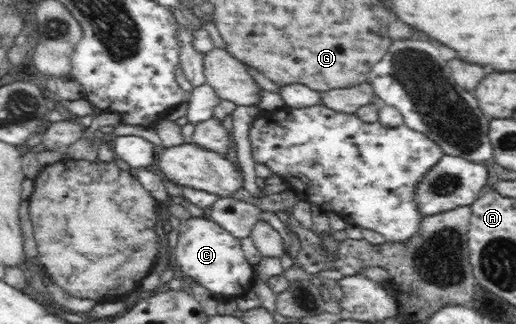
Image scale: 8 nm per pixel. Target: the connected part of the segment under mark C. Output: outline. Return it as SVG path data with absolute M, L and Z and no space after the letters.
M203 217L181 220L178 228L179 236L175 238L177 244L172 255L177 274L191 279L215 294L225 294L225 298L231 298L231 294L247 293L247 290L250 290L249 286L255 274L251 262L247 262L239 239L212 219Z

